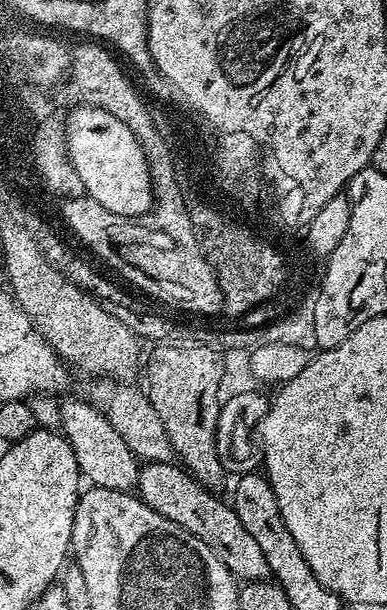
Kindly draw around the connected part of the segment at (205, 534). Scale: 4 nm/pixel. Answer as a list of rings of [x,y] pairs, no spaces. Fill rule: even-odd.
[[[146,462],[140,468],[135,486],[136,494],[155,513],[167,517],[167,521],[175,521],[187,533],[199,537],[223,565],[232,573],[234,579],[245,583],[263,583],[270,578],[269,566],[263,557],[263,549],[255,542],[255,537],[243,529],[243,521],[239,521],[237,512],[228,502],[221,500],[220,494],[207,490],[193,480],[188,471],[176,462]]]

